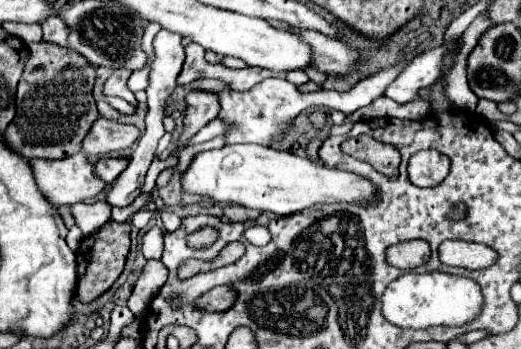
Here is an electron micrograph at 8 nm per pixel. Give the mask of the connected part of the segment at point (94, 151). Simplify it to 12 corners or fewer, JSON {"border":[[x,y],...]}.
{"border":[[98,119],[82,143],[86,155],[130,149],[136,125]]}

